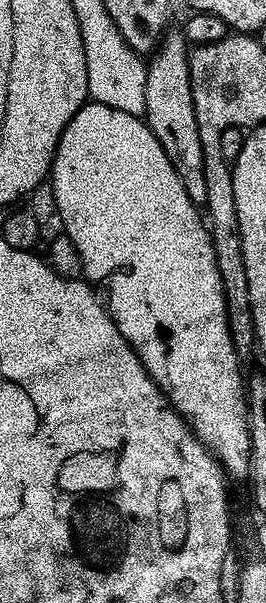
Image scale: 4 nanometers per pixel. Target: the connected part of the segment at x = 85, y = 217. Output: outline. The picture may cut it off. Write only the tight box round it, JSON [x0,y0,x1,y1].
[48,103,250,475]

